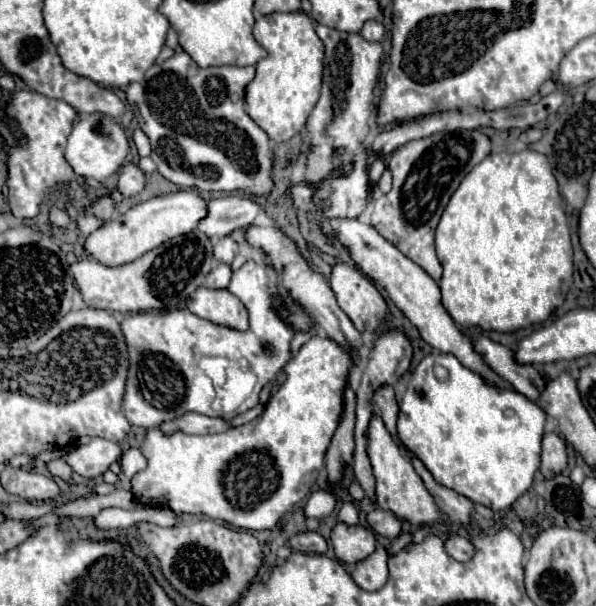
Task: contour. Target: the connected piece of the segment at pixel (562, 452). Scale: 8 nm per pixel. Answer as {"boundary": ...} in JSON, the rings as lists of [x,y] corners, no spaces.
{"boundary":[[[546,433],[542,439],[542,475],[552,479],[554,475],[562,473],[568,465],[566,441],[558,433]]]}

